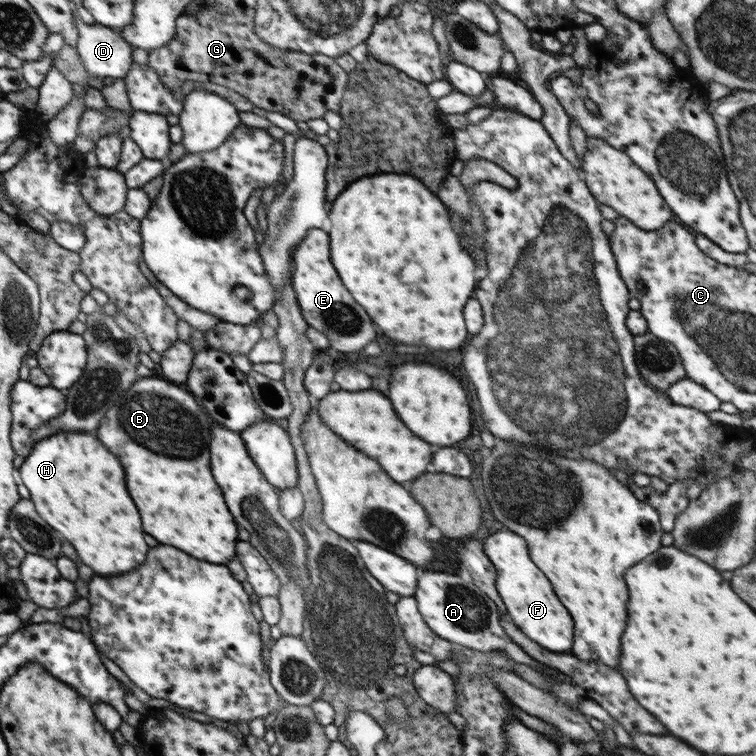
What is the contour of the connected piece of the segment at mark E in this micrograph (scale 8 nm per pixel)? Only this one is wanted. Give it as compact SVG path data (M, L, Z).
M323 228L308 229L293 254L292 286L304 320L330 341L330 355L335 352L359 352L376 338L374 324L364 308L350 296L330 262L330 238Z

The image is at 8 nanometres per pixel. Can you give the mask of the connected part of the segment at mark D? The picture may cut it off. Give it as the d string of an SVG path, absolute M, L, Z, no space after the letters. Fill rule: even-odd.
M76 15L75 26L79 37L76 48L85 69L98 78L124 78L131 69L132 50L119 33L119 30L94 23L87 25Z

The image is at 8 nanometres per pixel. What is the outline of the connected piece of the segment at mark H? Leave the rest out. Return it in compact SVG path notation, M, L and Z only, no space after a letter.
M66 431L56 436L43 438L34 444L34 448L20 466L20 478L30 494L38 514L78 550L78 556L84 564L92 566L96 574L116 576L126 574L128 570L144 562L148 544L144 542L140 514L128 494L124 468L120 460L88 431Z

